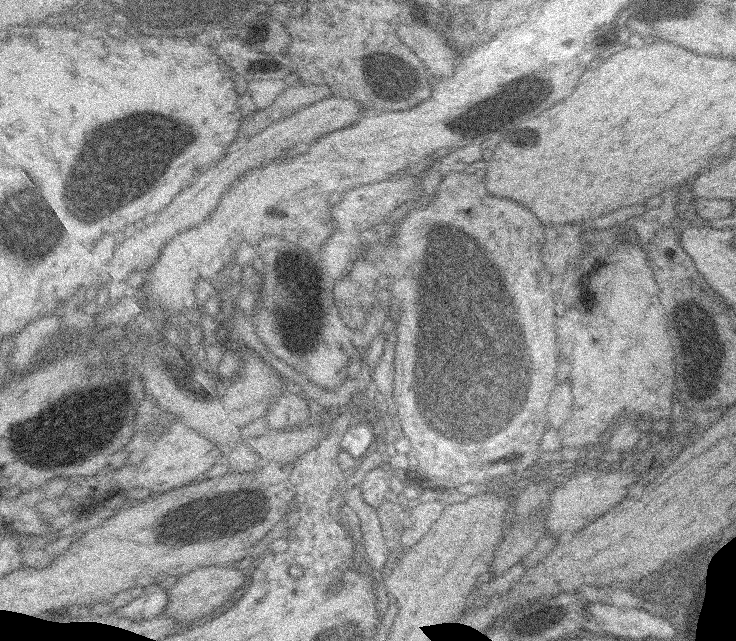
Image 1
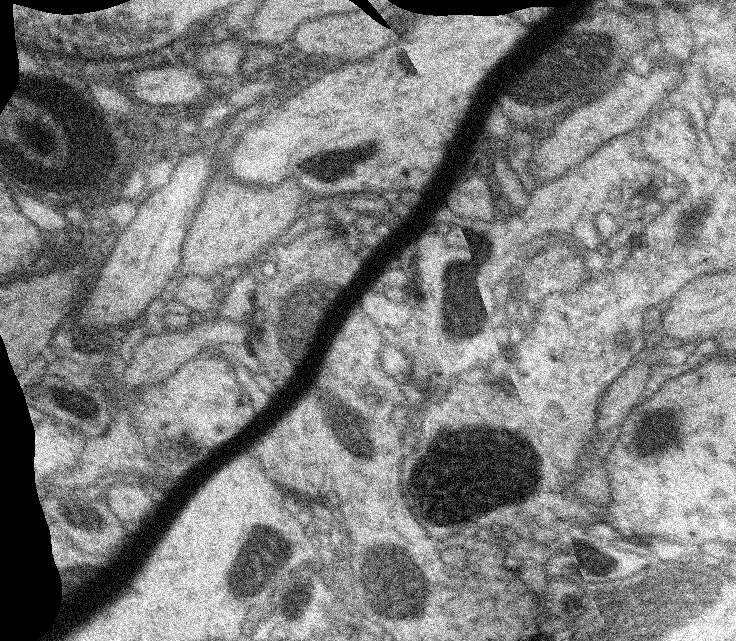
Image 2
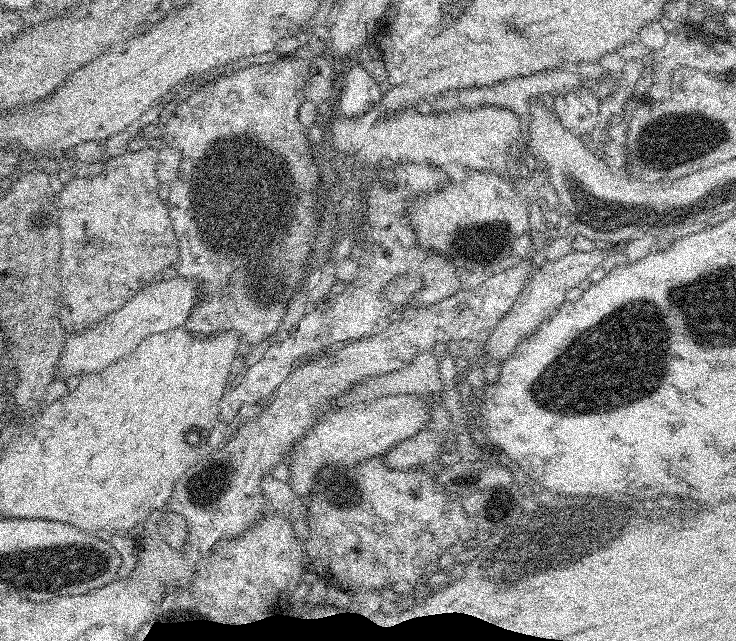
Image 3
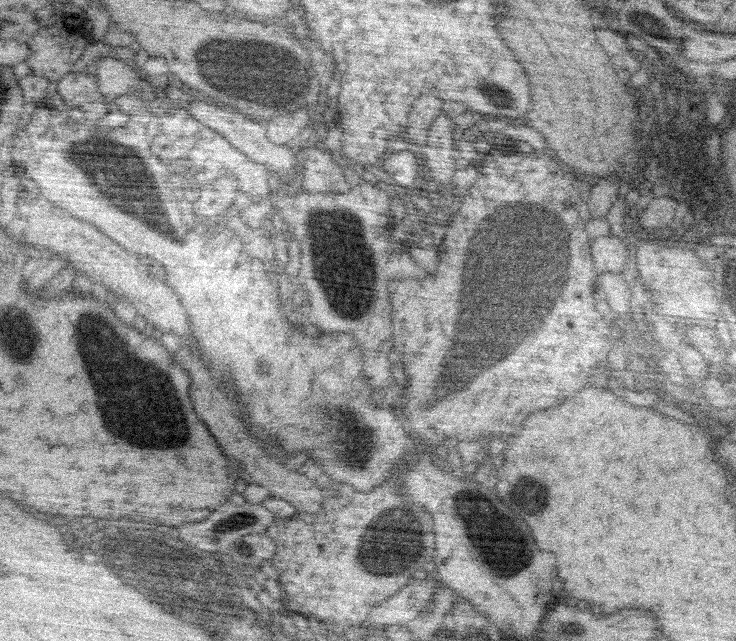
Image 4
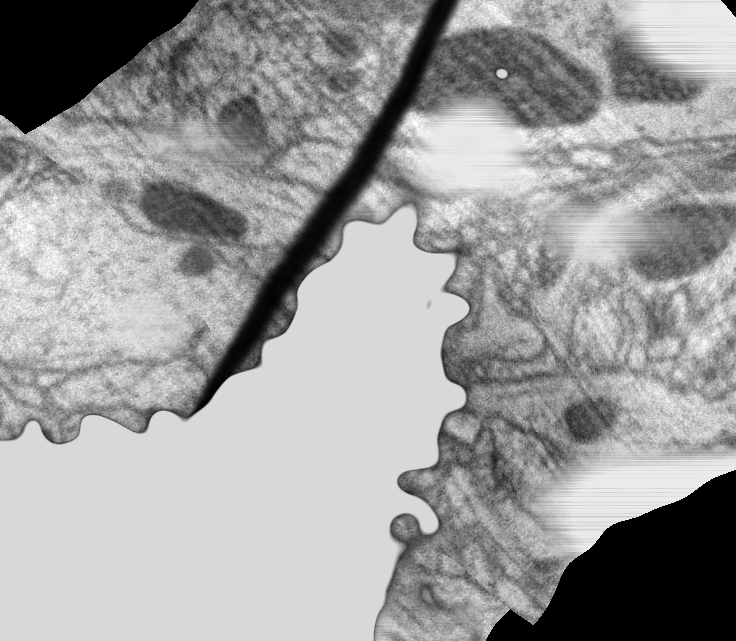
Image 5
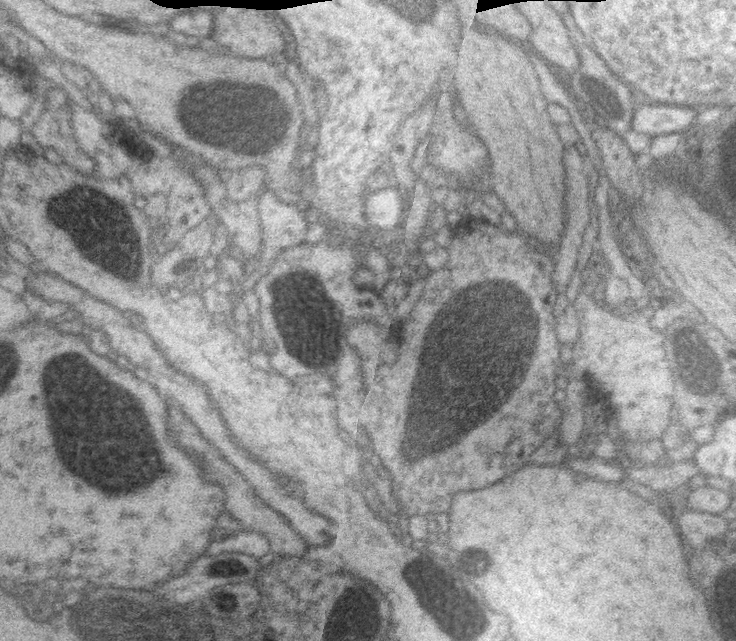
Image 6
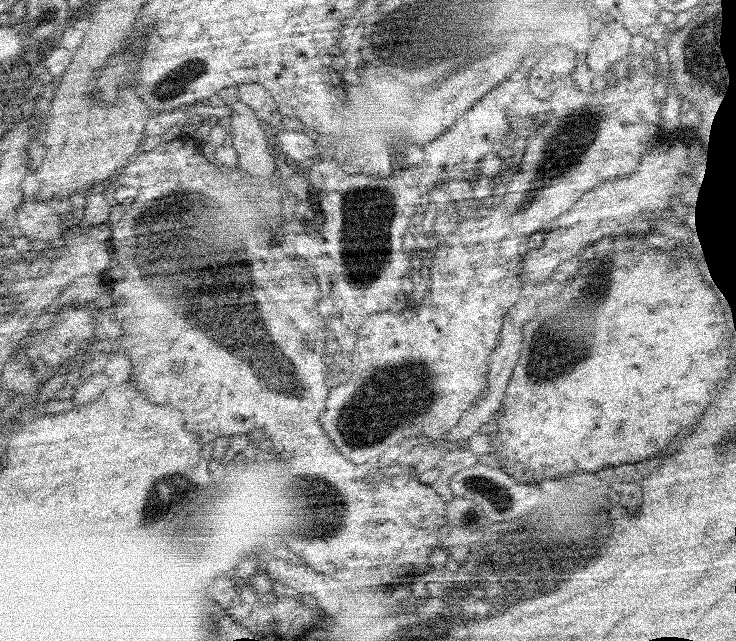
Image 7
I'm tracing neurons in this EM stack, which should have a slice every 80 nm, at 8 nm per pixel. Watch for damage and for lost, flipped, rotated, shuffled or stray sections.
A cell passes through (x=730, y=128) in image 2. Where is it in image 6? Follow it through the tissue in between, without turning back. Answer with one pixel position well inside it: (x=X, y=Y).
(x=54, y=129)

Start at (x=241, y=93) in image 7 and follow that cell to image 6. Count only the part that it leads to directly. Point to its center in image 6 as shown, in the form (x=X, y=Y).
(x=415, y=127)

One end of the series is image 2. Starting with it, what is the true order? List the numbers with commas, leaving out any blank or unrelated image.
2, 7, 4, 6, 1, 5, 3

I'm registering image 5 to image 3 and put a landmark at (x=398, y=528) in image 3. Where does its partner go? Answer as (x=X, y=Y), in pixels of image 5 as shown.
(x=248, y=68)

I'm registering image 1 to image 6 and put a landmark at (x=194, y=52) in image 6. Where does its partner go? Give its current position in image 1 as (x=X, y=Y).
(x=139, y=583)

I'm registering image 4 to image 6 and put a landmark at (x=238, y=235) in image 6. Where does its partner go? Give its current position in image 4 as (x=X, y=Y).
(x=279, y=174)

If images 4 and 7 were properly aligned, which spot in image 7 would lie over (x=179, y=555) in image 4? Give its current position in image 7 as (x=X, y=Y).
(x=533, y=526)

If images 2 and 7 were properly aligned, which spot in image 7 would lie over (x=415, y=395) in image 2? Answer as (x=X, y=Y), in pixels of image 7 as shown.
(x=341, y=336)

